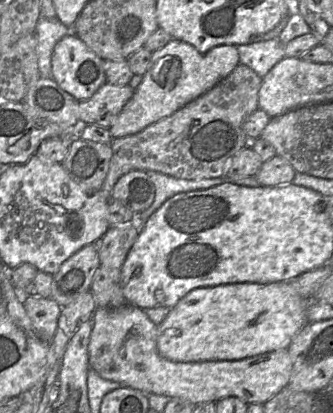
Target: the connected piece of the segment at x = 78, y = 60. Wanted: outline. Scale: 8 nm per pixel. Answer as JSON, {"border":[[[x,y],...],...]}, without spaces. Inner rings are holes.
{"border":[[[69,31],[54,47],[52,79],[78,101],[88,100],[106,83],[105,60]]]}

